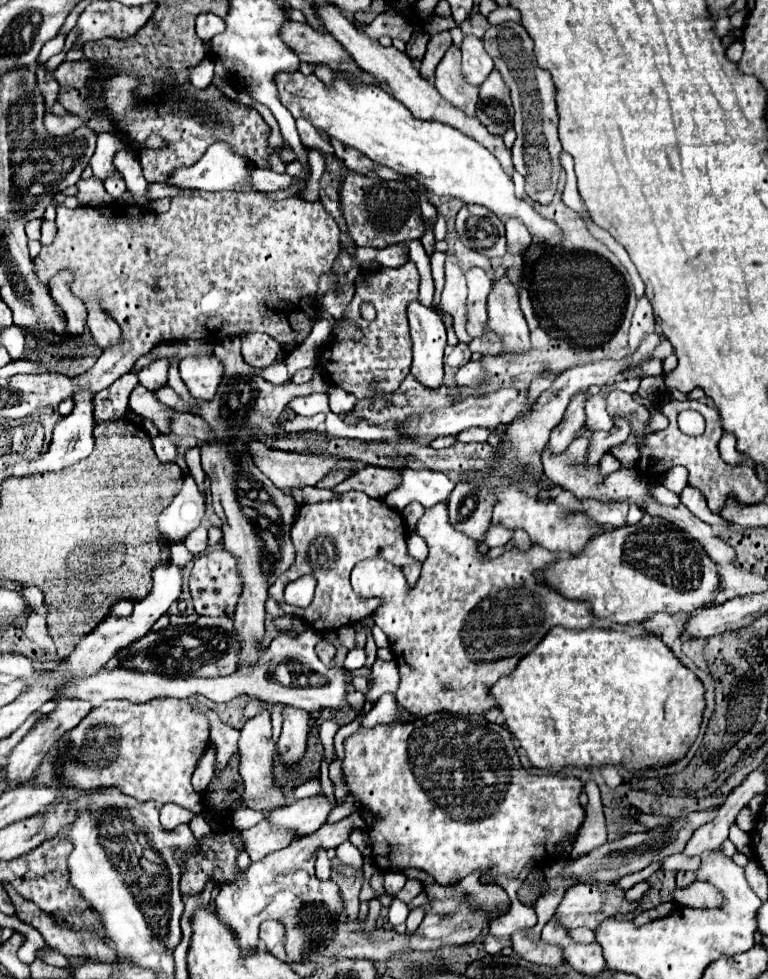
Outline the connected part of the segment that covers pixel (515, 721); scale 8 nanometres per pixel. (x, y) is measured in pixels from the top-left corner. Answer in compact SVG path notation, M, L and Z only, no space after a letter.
M554 627L554 629L550 629L550 633L536 645L536 649L532 653L528 653L528 657L524 657L518 663L516 671L510 677L502 677L492 687L492 695L498 699L498 703L500 703L498 707L500 707L502 715L506 717L508 731L512 731L518 737L520 747L526 751L526 757L528 757L530 765L532 767L540 767L540 769L624 765L624 769L628 769L628 771L640 771L640 769L656 769L656 767L664 767L664 765L676 763L676 761L680 761L680 759L686 757L690 745L698 737L700 723L702 723L702 713L704 713L704 707L706 707L702 681L688 667L684 667L674 657L674 653L662 643L662 639L656 639L652 635L632 637L626 631L618 633L618 631L598 629L598 627L590 627L590 629L584 629L584 631L566 629L566 627Z

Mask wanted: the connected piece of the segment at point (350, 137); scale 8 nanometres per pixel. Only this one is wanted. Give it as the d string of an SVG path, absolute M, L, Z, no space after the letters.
M300 71L280 73L280 77L276 77L276 87L278 87L280 103L294 115L294 119L304 117L304 119L312 121L312 125L326 131L330 137L342 141L344 145L362 151L366 157L374 159L374 163L386 165L406 177L416 179L428 193L462 199L464 203L484 205L490 211L494 211L500 219L518 217L518 219L522 219L522 223L528 227L528 231L538 241L562 239L560 229L552 221L538 215L528 201L522 201L514 195L512 179L502 171L498 159L484 145L480 145L478 141L472 141L470 137L466 137L458 129L448 127L444 123L420 121L420 119L412 117L412 113L400 101L396 101L392 95L388 95L382 87L378 87L378 85L352 85L350 81L344 81L342 77L334 77L332 85L324 85L314 75L302 75Z

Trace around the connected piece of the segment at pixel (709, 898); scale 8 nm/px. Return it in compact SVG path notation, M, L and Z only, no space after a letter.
M692 883L686 889L676 889L674 891L676 903L682 903L686 907L694 909L706 909L706 907L716 907L722 905L724 897L720 897L720 891L714 885L708 883Z

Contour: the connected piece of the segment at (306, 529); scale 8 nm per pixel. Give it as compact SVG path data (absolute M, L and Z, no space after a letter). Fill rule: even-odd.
M348 491L344 495L336 495L330 501L302 505L292 525L292 543L296 547L296 561L276 579L268 593L282 605L288 615L304 619L318 633L354 625L378 609L380 599L362 599L350 587L350 571L358 561L368 557L382 557L406 573L410 587L416 585L422 569L422 563L408 553L406 525L402 515L390 509L382 499L372 499L362 491ZM306 573L314 575L318 581L316 595L306 609L290 607L284 603L284 587Z

